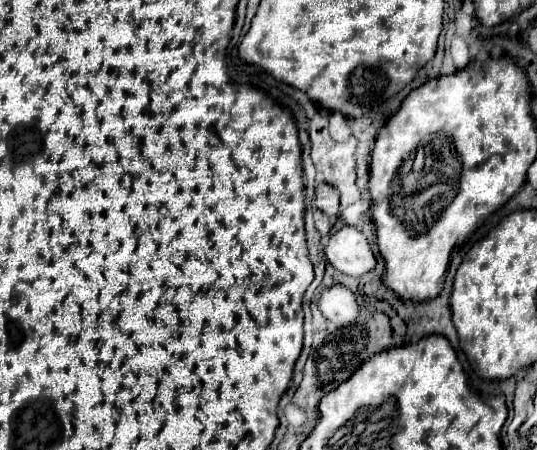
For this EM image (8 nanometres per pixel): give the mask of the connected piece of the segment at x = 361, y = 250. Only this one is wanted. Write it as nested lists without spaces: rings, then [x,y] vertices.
[[[349,225],[329,235],[325,243],[325,255],[327,255],[327,261],[335,269],[339,269],[345,275],[355,275],[355,277],[365,275],[377,265],[375,255],[363,231]]]

